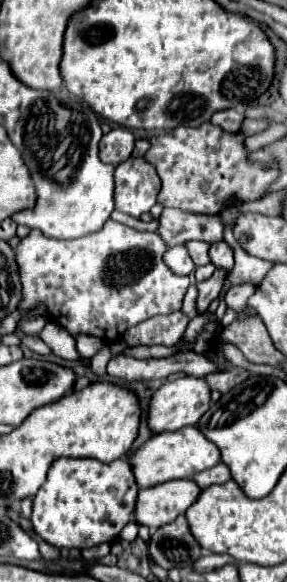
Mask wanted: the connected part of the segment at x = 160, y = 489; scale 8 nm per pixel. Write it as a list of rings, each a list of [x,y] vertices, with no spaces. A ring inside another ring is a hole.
[[[173,480],[155,488],[139,490],[135,518],[139,524],[159,528],[183,514],[201,494],[193,480]]]

